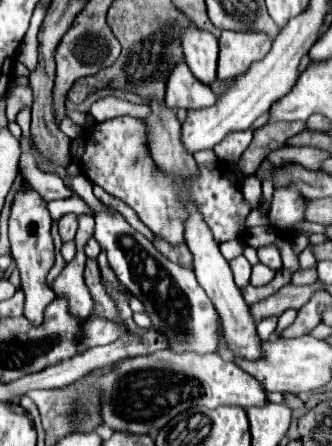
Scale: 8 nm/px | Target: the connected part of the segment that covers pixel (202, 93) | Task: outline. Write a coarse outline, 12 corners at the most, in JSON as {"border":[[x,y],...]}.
{"border":[[185,64],[167,78],[165,102],[173,110],[207,108],[217,100]]}

